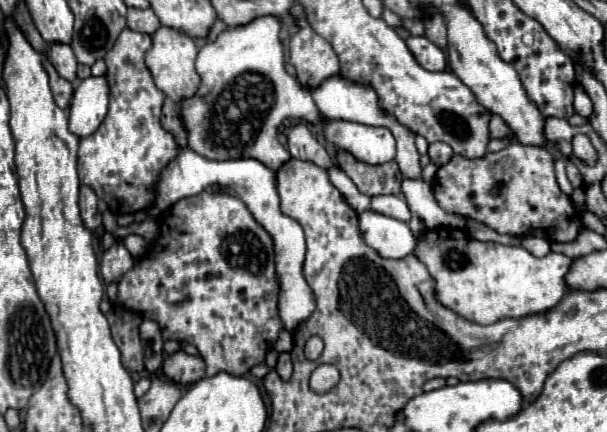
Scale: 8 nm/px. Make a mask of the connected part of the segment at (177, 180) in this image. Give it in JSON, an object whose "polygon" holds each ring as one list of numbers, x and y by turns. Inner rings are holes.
{"polygon":[[181,145,179,157,163,169,159,175,159,197,155,199,155,207,149,209,151,215,159,215,167,211,171,205,185,197,193,197,201,193,207,185,223,185,231,187,237,197,249,207,253,217,267,229,267,233,273,237,275,243,275,261,277,261,277,273,281,283,281,295,279,295,279,317,283,317,283,325,287,331,295,331,301,323,305,323,311,313,315,311,315,293,309,287,305,275,303,275,303,261,305,261,305,233,303,227,287,217,281,211,281,201,277,195,277,177,275,171,269,169,265,163,257,159,229,159,229,161,211,161,207,157,197,155,187,145]]}

